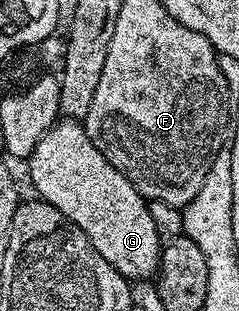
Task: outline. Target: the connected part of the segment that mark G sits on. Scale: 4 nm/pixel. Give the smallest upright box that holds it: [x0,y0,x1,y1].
[28,119,164,283]

